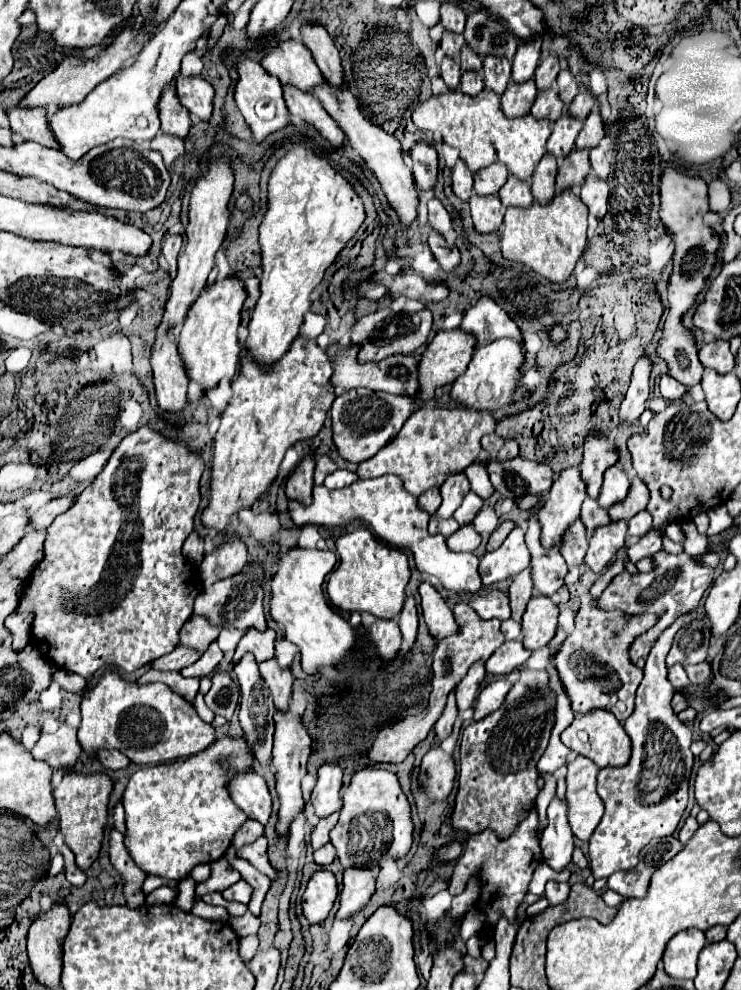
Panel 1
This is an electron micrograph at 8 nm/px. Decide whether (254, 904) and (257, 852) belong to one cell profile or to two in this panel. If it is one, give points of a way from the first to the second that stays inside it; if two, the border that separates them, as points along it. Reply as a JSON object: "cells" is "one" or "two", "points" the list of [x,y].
{"cells":"two","points":[[236,849],[238,857],[247,860],[247,862],[250,862],[259,872],[266,874],[271,879]]}

